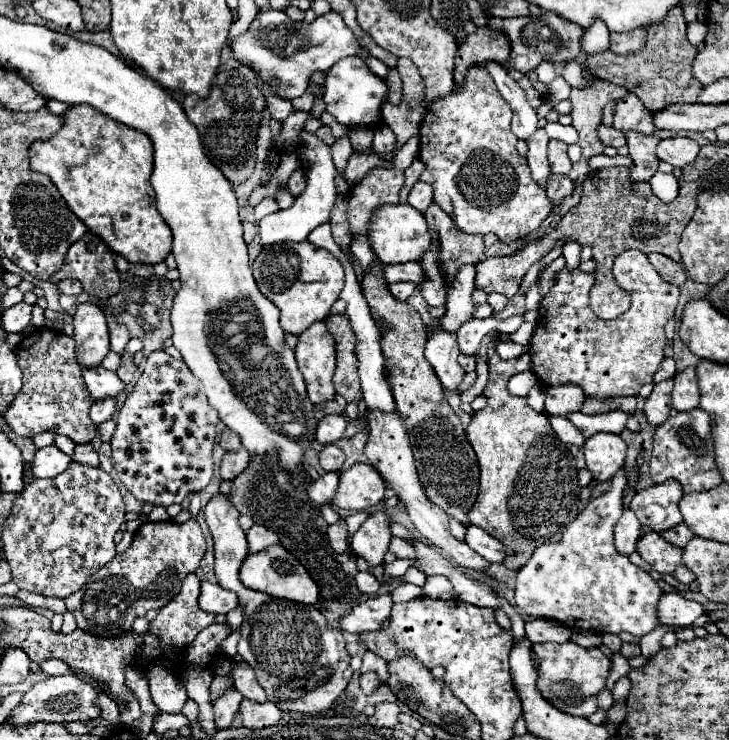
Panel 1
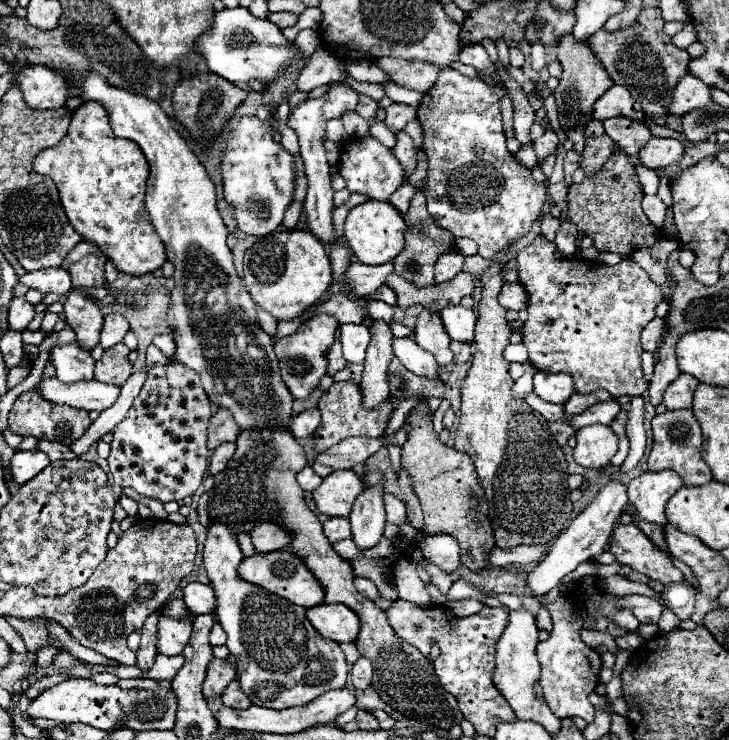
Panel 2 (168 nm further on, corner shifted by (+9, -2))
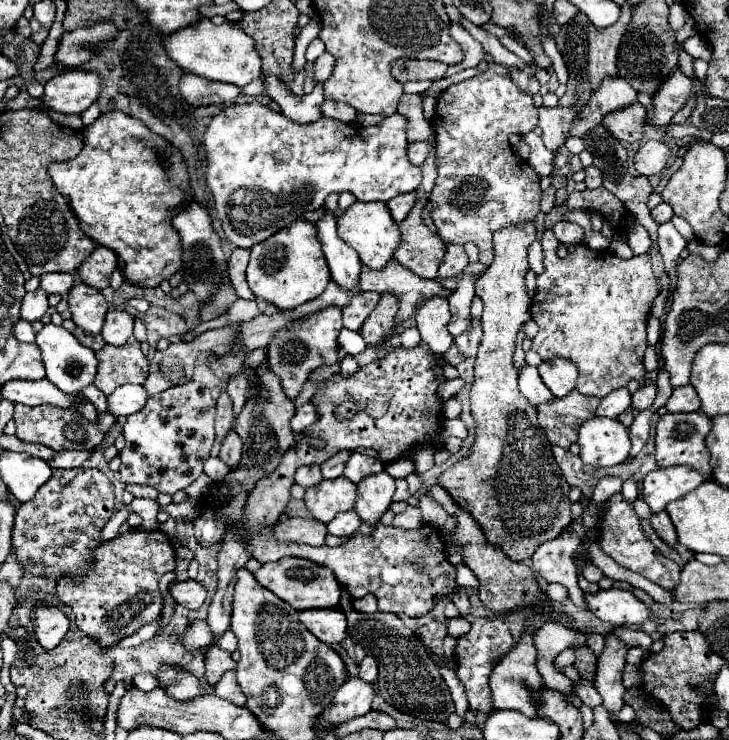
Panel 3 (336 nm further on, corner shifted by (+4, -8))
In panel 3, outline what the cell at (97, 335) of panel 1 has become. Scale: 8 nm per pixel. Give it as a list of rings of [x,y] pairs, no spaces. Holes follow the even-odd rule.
[[[79,282],[67,294],[67,302],[69,302],[69,310],[73,314],[73,322],[79,328],[83,328],[87,334],[93,334],[93,336],[101,334],[109,304],[97,288],[91,288],[91,286]]]

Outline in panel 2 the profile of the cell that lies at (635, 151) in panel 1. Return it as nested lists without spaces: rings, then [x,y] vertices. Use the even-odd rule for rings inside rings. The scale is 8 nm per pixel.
[[[612,118],[604,120],[606,134],[628,154],[638,156],[638,152],[644,148],[644,144],[652,138],[646,124],[636,124],[626,118]]]

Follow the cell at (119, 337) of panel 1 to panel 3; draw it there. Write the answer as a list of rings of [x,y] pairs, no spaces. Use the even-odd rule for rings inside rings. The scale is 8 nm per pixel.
[[[109,310],[101,336],[107,344],[121,346],[133,334],[133,316],[125,310]]]

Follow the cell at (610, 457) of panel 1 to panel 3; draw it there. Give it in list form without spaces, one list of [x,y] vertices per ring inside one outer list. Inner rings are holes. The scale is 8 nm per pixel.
[[[591,418],[579,428],[581,460],[591,466],[613,466],[627,460],[631,450],[629,428],[617,418]]]

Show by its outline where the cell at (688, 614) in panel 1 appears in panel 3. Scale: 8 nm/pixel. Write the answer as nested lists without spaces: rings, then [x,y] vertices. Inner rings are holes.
[[[619,588],[599,590],[595,594],[585,592],[585,602],[589,612],[613,626],[629,626],[653,618],[643,602],[639,602],[631,592]]]

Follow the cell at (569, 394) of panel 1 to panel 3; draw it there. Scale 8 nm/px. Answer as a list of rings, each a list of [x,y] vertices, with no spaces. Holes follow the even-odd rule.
[[[553,358],[549,362],[539,364],[541,378],[545,386],[553,392],[553,396],[563,398],[575,390],[577,384],[577,368],[567,358]]]

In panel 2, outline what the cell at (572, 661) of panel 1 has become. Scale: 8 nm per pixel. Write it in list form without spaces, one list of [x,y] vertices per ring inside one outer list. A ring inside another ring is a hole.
[[[562,596],[556,602],[546,604],[546,608],[552,614],[554,628],[550,638],[546,642],[538,642],[536,646],[536,654],[542,664],[540,686],[544,690],[544,698],[556,716],[582,716],[586,722],[592,722],[594,706],[590,704],[588,694],[594,692],[598,684],[598,674],[602,668],[600,654],[582,642],[580,638],[582,616],[574,606],[574,602]]]

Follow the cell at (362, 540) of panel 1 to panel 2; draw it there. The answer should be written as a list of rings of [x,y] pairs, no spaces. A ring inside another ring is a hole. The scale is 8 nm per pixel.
[[[366,488],[354,502],[350,512],[350,524],[352,524],[352,540],[360,550],[374,548],[382,534],[386,524],[386,512],[384,512],[384,500],[382,500],[382,488]]]

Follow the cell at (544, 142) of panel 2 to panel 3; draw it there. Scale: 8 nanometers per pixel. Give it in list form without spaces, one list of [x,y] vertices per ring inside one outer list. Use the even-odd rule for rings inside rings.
[[[539,106],[539,126],[543,130],[543,142],[545,142],[547,150],[553,152],[565,144],[565,138],[567,138],[567,132],[569,132],[569,126],[571,126],[575,114],[577,114],[577,110],[573,110],[573,108]]]

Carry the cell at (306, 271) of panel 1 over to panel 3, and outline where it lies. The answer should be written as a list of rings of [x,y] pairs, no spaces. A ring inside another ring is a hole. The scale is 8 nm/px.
[[[297,218],[285,230],[279,230],[265,242],[253,246],[247,266],[247,282],[255,296],[261,296],[279,310],[291,310],[317,298],[331,282],[331,274],[317,238],[315,224],[305,218]]]

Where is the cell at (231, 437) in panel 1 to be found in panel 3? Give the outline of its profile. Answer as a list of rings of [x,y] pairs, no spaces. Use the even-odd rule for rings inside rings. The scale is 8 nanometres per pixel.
[[[223,390],[217,398],[217,416],[215,416],[215,432],[217,432],[217,438],[215,438],[215,444],[211,448],[211,456],[217,456],[219,454],[219,448],[221,448],[221,442],[223,438],[227,436],[227,432],[233,428],[233,402],[229,398],[229,394]]]

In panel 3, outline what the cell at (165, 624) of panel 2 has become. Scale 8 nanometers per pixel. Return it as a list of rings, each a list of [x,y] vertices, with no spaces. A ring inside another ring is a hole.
[[[195,622],[195,624],[189,628],[183,644],[187,644],[185,648],[195,650],[195,648],[205,648],[205,646],[209,646],[209,642],[213,642],[213,634],[209,634],[209,624],[207,624],[207,622]]]

